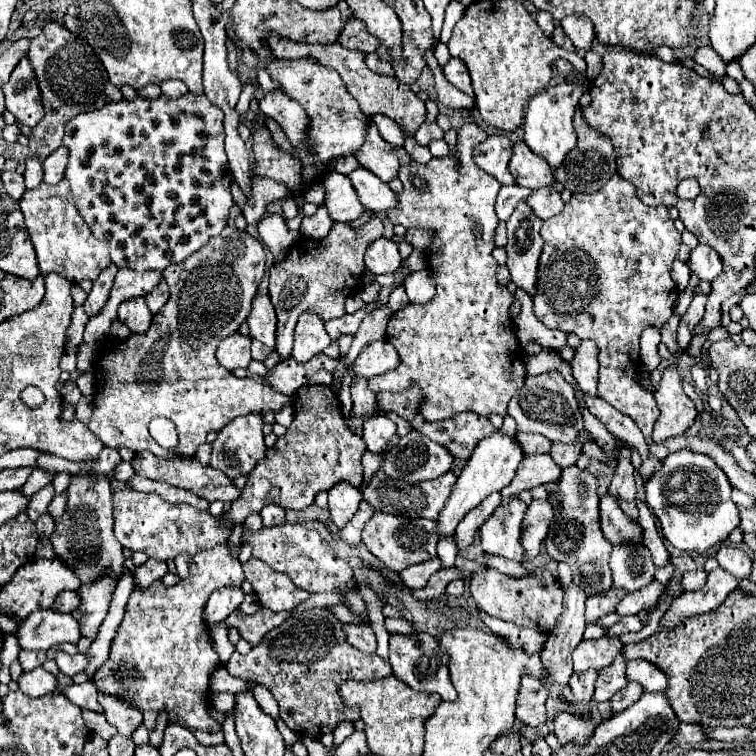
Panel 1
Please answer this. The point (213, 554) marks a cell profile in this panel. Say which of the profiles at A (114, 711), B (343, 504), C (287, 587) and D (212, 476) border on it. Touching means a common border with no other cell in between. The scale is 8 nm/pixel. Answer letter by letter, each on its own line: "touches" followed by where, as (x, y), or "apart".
A: touches (125, 702)
B: apart
C: touches (242, 571)
D: apart

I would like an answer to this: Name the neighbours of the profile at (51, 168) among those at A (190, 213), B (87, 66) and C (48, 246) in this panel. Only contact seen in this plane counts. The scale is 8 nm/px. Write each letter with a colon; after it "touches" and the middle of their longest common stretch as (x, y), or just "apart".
A: touches (67, 159)
B: touches (45, 159)
C: touches (53, 184)

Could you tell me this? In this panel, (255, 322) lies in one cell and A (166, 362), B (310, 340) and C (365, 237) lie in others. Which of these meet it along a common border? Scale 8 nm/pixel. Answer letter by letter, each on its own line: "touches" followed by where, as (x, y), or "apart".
A: touches (251, 307)
B: apart
C: touches (276, 319)

